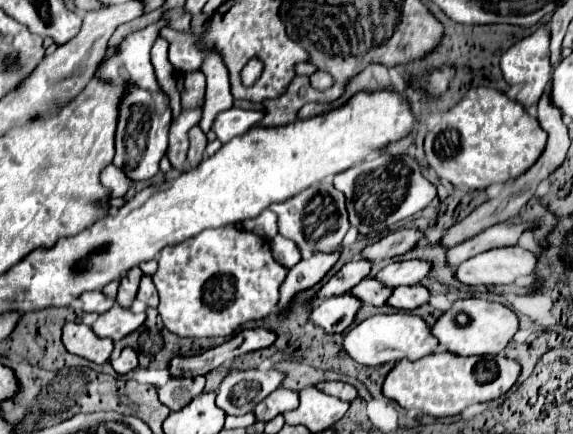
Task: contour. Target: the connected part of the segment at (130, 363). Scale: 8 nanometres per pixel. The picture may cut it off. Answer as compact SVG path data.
M123 349L121 351L121 355L117 357L117 359L111 359L109 361L111 365L113 365L113 369L117 371L117 373L129 373L129 371L133 371L139 363L137 363L137 353L133 351L133 349Z

